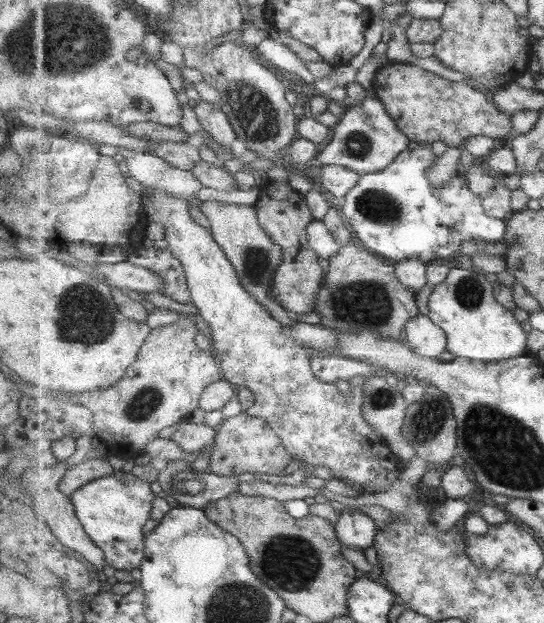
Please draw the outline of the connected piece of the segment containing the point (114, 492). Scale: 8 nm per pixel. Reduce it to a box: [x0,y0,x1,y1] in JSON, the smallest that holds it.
[72,472,155,570]

